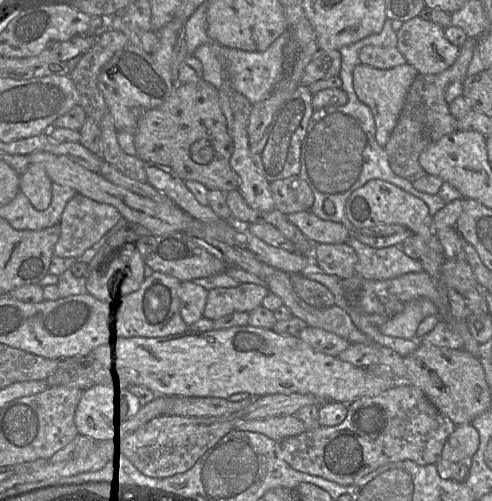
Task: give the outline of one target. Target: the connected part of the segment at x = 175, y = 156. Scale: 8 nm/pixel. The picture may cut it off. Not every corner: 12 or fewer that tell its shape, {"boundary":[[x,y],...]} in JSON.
{"boundary":[[178,84],[134,132],[142,161],[238,190],[219,90]]}

